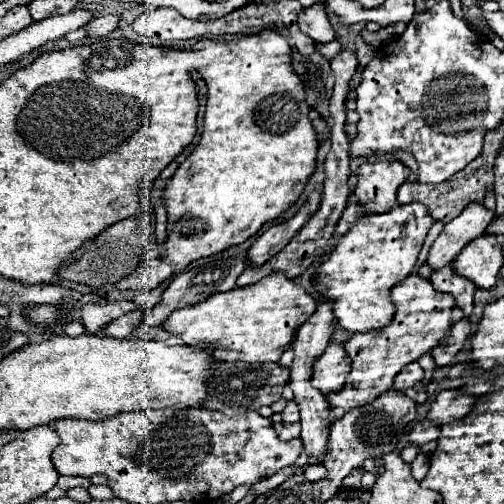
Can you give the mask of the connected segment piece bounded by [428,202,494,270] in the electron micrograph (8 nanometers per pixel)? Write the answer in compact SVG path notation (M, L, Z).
M480 202L470 204L458 218L450 220L442 234L436 238L436 242L430 248L428 264L436 270L446 264L450 264L466 244L470 244L474 238L482 236L488 228L488 224L494 220L494 212L484 208Z

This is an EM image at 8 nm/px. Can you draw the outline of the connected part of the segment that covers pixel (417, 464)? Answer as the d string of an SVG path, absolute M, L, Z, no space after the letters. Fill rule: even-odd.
M420 452L411 463L411 471L414 478L420 482L429 470L429 460L425 454Z

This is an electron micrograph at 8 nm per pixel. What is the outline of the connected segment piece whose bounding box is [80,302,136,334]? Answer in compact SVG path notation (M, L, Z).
M112 302L112 304L84 304L82 306L82 324L90 334L100 332L106 324L120 318L122 314L136 308L132 302Z

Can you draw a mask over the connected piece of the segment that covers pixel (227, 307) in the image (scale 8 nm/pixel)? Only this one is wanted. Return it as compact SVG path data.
M270 274L254 286L234 288L214 294L200 306L176 310L164 326L170 334L182 338L196 348L214 348L214 358L220 362L278 362L282 352L292 344L292 338L316 310L316 300L286 274Z

